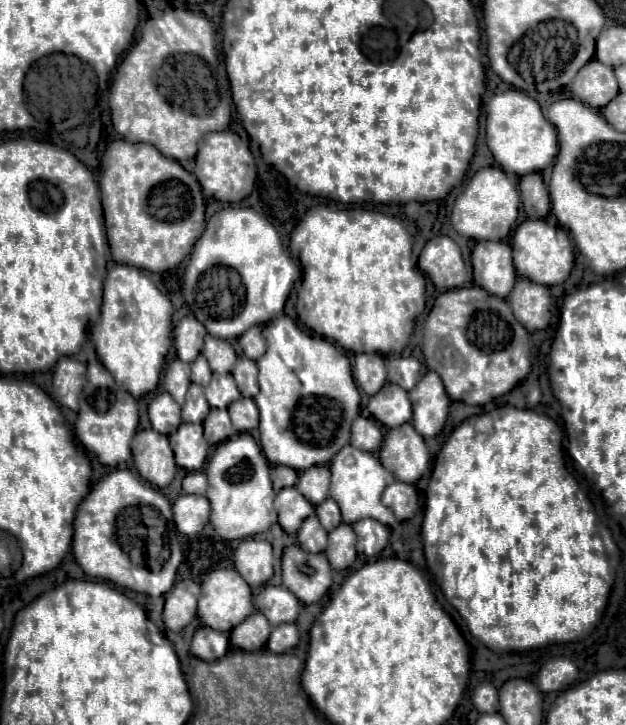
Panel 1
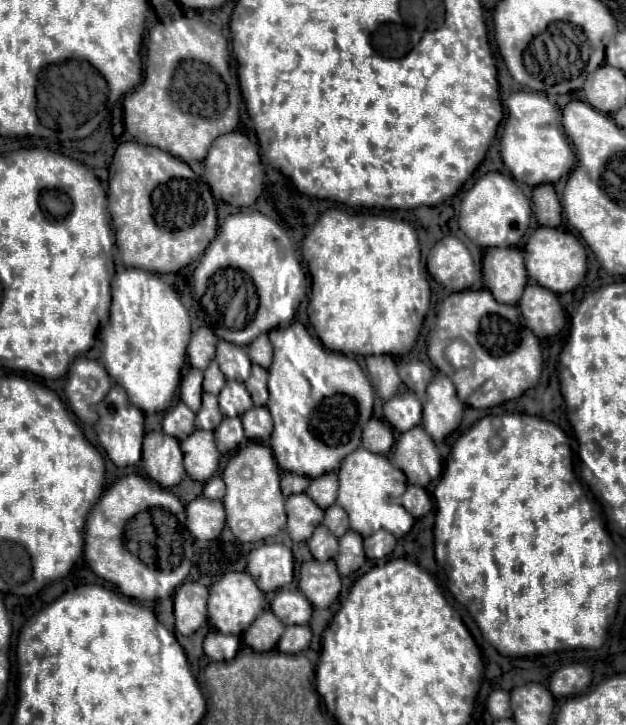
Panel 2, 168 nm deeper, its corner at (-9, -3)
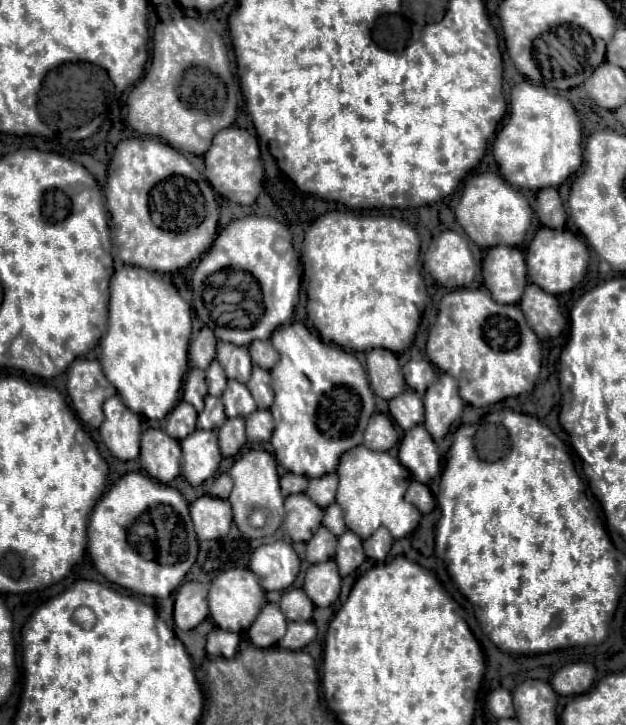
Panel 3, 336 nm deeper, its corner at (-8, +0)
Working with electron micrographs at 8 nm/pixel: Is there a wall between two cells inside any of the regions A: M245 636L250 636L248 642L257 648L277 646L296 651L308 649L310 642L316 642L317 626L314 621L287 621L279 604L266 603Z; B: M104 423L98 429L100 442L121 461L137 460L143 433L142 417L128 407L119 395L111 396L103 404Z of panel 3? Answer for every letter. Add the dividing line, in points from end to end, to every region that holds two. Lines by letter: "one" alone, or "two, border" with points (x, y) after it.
A: two, border (287, 621), (286, 630), (277, 642), (277, 645)
B: one

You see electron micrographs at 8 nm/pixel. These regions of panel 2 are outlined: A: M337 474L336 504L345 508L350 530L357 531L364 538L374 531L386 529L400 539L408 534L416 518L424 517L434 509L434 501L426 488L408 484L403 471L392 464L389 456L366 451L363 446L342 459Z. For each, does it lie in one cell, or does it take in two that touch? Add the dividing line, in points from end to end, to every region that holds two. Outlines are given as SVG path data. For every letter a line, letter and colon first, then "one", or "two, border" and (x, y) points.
A: two, border (408, 484), (400, 495), (399, 502), (415, 518)

